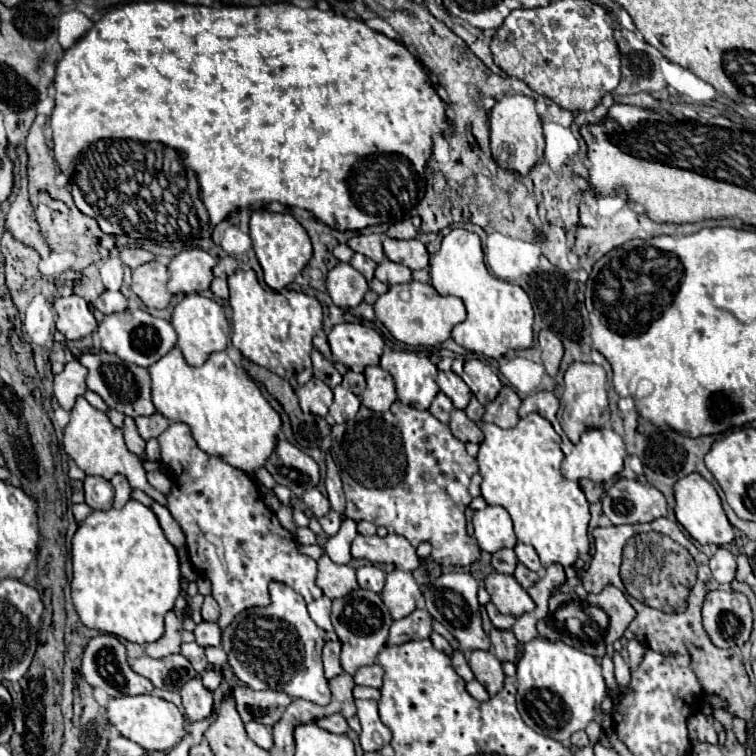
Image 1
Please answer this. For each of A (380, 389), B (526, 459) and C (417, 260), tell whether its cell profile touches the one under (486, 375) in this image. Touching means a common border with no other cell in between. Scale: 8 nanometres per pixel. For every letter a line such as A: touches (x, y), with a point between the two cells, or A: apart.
A: apart
B: apart
C: apart

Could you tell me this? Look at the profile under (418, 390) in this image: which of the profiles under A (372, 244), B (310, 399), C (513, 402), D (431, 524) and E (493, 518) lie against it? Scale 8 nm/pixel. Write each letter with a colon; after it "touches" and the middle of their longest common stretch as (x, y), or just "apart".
A: apart
B: apart
C: apart
D: touches (410, 405)
E: apart

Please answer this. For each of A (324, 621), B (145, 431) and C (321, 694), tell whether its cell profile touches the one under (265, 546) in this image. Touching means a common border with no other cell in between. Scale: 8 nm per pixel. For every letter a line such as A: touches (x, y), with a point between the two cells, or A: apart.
A: touches (315, 599)
B: touches (163, 431)
C: touches (270, 600)

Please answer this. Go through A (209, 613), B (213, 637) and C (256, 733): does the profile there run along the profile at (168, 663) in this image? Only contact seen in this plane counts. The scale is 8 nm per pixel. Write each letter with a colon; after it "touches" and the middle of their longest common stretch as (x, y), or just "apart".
A: apart
B: apart
C: apart

